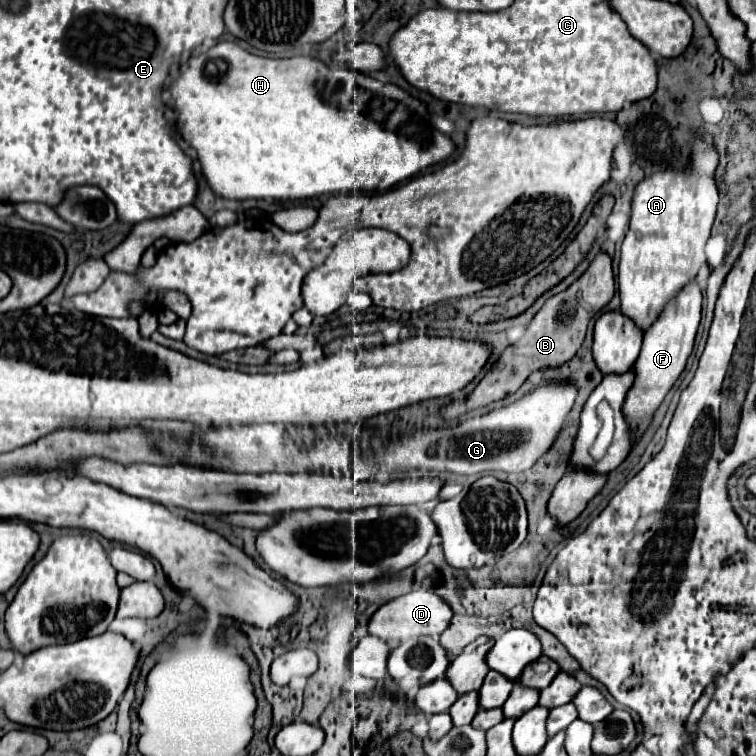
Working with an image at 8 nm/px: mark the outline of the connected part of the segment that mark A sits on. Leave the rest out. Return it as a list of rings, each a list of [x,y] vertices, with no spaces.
[[[710,137],[698,139],[694,147],[696,159],[688,173],[656,173],[638,183],[634,191],[630,229],[622,243],[618,293],[622,315],[634,321],[640,331],[648,331],[660,311],[664,311],[706,265],[704,249],[718,207],[718,191],[714,183],[718,155]]]

